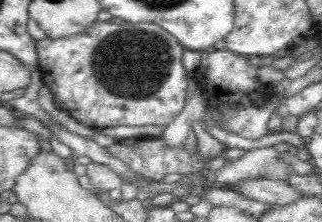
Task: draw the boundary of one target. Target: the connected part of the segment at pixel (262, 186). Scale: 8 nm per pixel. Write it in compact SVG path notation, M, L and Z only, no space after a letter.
M271 179L245 180L232 184L229 188L247 199L254 199L273 206L285 205L305 196L293 189L288 181Z

